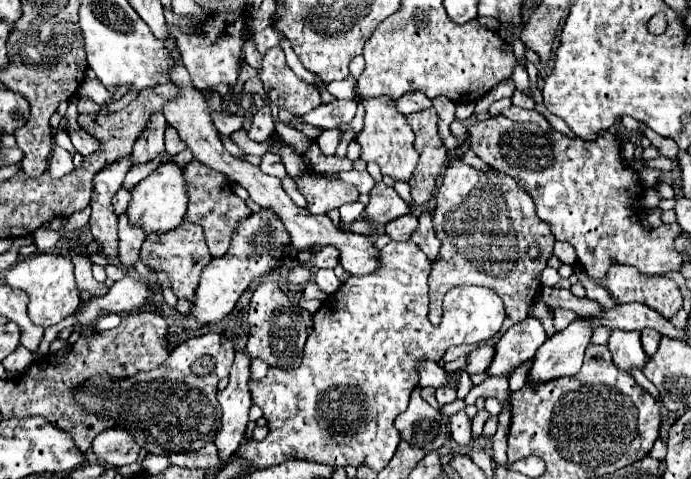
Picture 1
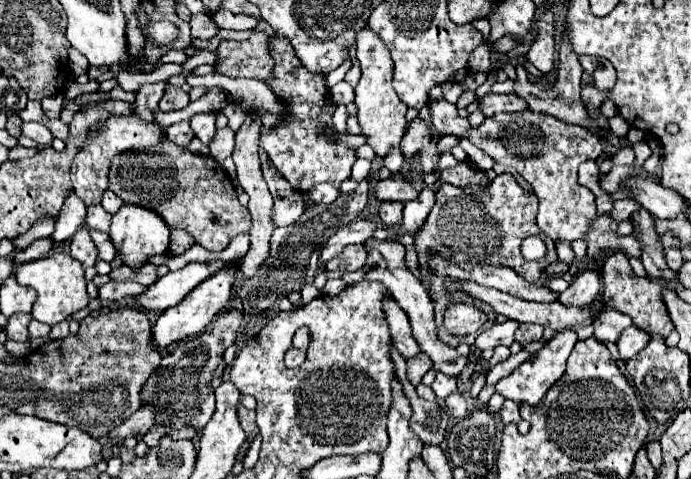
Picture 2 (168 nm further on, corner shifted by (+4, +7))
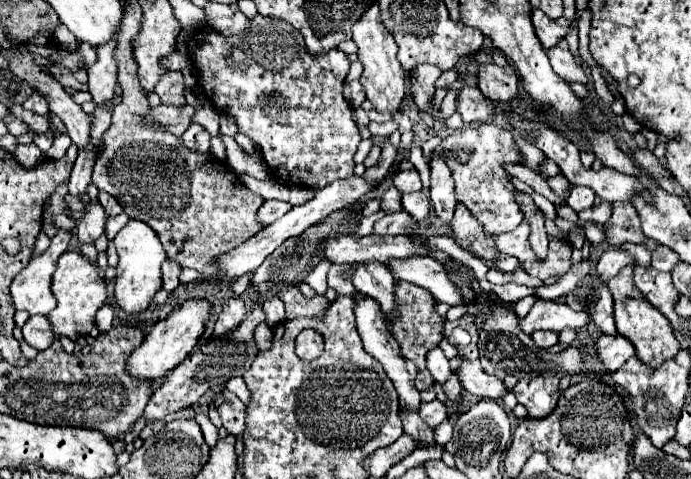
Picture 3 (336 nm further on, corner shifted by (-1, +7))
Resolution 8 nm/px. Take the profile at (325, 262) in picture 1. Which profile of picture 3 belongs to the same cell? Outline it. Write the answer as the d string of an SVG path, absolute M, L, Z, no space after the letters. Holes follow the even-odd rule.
M398 211L394 215L386 215L380 221L376 221L372 233L374 235L400 235L400 233L406 233L406 227L412 227L414 233L418 233L418 223L414 223L414 219L406 211Z

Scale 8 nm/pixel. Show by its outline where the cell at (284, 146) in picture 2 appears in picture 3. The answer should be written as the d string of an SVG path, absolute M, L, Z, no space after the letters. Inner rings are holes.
M256 15L250 27L236 37L222 37L214 29L199 30L195 38L196 53L192 63L198 71L198 83L204 95L216 105L224 115L232 115L238 123L238 131L248 135L260 149L264 149L264 161L272 171L272 177L284 185L300 185L310 189L322 189L330 181L346 179L354 175L354 153L362 141L356 121L352 119L352 107L342 95L342 85L346 81L350 59L346 53L334 49L326 55L310 57L302 39L302 33L292 29L290 23L274 17ZM232 55L234 65L228 67L224 57Z

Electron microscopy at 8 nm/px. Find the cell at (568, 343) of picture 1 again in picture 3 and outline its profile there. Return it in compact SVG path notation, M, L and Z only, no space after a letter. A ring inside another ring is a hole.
M520 379L512 389L518 403L528 409L528 417L546 417L558 401L560 379Z

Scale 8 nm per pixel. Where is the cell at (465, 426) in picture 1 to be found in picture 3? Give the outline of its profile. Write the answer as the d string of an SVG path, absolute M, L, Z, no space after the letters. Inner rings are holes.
M452 375L442 387L444 387L446 397L448 397L452 403L460 403L460 399L462 399L462 385L460 385L460 381L458 381L456 375Z

